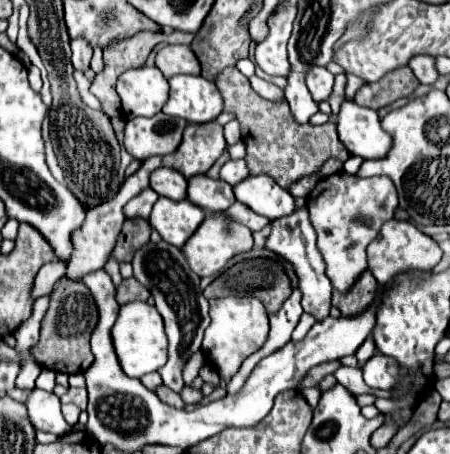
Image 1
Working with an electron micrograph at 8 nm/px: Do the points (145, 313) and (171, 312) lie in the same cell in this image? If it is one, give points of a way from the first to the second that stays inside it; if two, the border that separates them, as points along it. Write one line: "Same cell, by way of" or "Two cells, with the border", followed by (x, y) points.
Two cells, with the border (151, 300), (154, 303), (156, 310), (158, 310), (160, 316), (162, 316), (163, 318), (165, 333), (168, 341), (167, 362), (158, 371)

